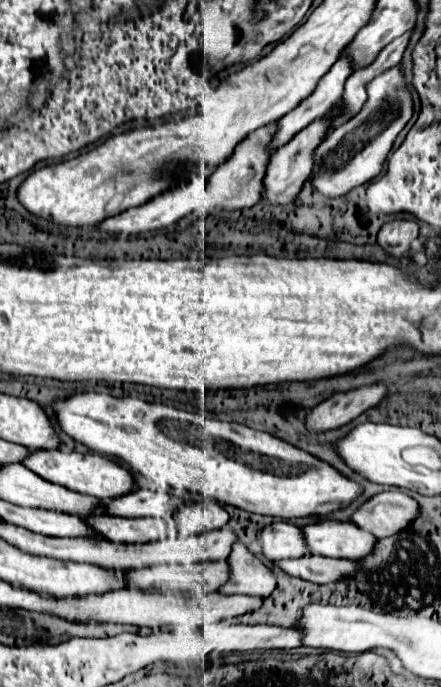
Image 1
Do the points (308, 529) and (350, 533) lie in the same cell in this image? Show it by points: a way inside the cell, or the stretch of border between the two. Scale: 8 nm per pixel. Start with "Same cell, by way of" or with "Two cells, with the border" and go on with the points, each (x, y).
Same cell, by way of (329, 533)

